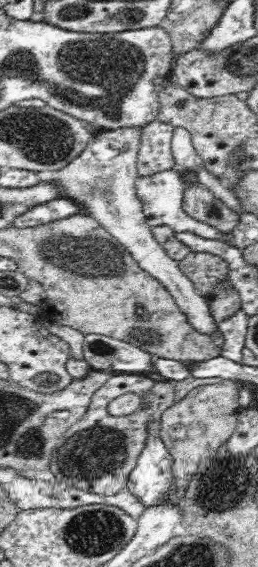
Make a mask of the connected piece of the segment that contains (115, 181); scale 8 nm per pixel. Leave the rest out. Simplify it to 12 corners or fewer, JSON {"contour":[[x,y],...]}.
{"contour":[[140,126],[99,131],[50,182],[214,336],[206,298],[146,224]]}

